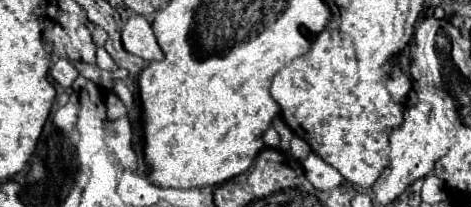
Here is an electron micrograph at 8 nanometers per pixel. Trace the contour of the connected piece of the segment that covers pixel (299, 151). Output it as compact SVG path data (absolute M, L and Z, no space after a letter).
M293 137L293 139L291 139L291 155L293 155L293 157L297 157L297 159L301 161L301 159L305 159L309 153L311 153L311 145L309 145L303 137Z

